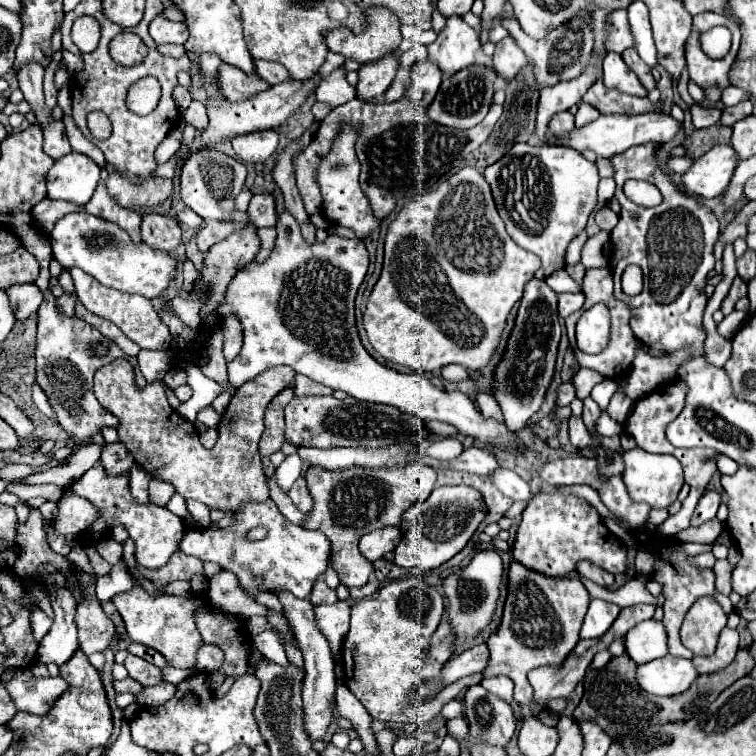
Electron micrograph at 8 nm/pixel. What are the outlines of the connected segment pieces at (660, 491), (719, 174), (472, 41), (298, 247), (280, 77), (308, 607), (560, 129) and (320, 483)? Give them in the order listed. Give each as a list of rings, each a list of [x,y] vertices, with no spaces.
[[[644,449],[626,451],[622,457],[624,457],[624,463],[626,463],[622,479],[624,479],[624,485],[626,485],[626,489],[628,489],[628,493],[632,495],[634,501],[648,503],[652,509],[666,509],[676,501],[676,497],[678,497],[678,493],[684,485],[682,465],[676,457],[654,455],[654,453],[648,453]]]
[[[716,145],[682,175],[684,191],[698,199],[714,199],[724,193],[736,167],[736,151],[730,145]]]
[[[448,17],[444,31],[438,39],[428,47],[428,59],[436,63],[436,67],[452,75],[462,71],[464,67],[476,65],[476,51],[480,49],[478,31],[468,27],[462,17]]]
[[[282,213],[278,225],[278,237],[272,255],[262,263],[248,263],[244,269],[236,273],[232,283],[228,285],[226,301],[220,304],[218,311],[222,317],[228,317],[230,313],[236,313],[244,327],[244,349],[228,363],[228,379],[232,387],[240,387],[242,383],[250,381],[258,373],[274,367],[274,365],[290,365],[296,373],[302,373],[322,385],[328,385],[332,389],[346,391],[358,401],[372,401],[372,403],[384,403],[392,405],[404,413],[416,415],[420,419],[438,419],[448,425],[454,425],[460,435],[468,435],[474,441],[478,441],[484,447],[500,449],[506,453],[520,453],[524,455],[528,451],[528,443],[516,437],[514,431],[508,431],[508,427],[498,419],[488,419],[480,415],[480,411],[474,407],[470,397],[466,397],[460,391],[442,391],[434,387],[426,377],[416,373],[398,373],[386,365],[380,365],[362,345],[356,329],[354,319],[354,297],[364,281],[364,275],[368,271],[368,253],[362,241],[344,239],[330,235],[324,243],[306,245],[298,223],[292,219],[290,213]]]
[[[254,61],[256,63],[256,73],[268,81],[270,85],[276,85],[276,83],[284,83],[284,81],[290,81],[292,77],[288,75],[288,71],[284,67],[280,67],[280,63],[272,63],[272,61]]]
[[[274,591],[274,595],[278,597],[278,601],[282,603],[284,609],[284,617],[288,619],[296,643],[304,655],[304,669],[306,669],[306,677],[304,677],[304,689],[302,689],[302,699],[304,699],[304,727],[308,731],[308,735],[312,739],[322,739],[324,733],[328,731],[330,723],[334,721],[334,713],[332,713],[332,703],[336,699],[336,675],[334,675],[334,659],[328,647],[326,637],[318,631],[316,621],[314,621],[314,613],[312,613],[312,603],[306,599],[296,599],[290,591]]]
[[[562,111],[560,115],[554,115],[550,121],[550,133],[554,137],[564,137],[570,135],[576,129],[574,125],[574,115],[570,111]]]
[[[418,459],[412,465],[400,469],[354,467],[338,473],[308,469],[306,481],[314,497],[314,509],[308,513],[306,529],[320,529],[330,539],[334,557],[332,567],[338,571],[340,583],[344,583],[346,587],[362,587],[370,581],[374,565],[362,557],[358,549],[360,537],[386,525],[400,525],[402,513],[412,503],[424,501],[432,493],[436,485],[436,471]]]

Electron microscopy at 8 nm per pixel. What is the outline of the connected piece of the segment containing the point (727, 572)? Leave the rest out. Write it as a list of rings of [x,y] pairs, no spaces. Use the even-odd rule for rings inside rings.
[[[718,559],[712,571],[716,575],[716,589],[720,593],[728,595],[732,591],[732,571],[734,571],[734,565],[728,559]]]

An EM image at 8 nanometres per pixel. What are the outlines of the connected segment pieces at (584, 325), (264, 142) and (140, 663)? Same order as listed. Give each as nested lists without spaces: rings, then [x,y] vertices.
[[[604,303],[584,311],[576,325],[578,349],[584,353],[602,353],[610,343],[610,311]]]
[[[268,129],[268,131],[256,131],[250,135],[234,137],[232,147],[234,147],[240,161],[264,163],[278,149],[278,133]]]
[[[128,655],[126,661],[124,661],[124,667],[128,669],[130,677],[136,679],[136,681],[140,681],[144,687],[154,687],[156,683],[164,683],[162,669],[158,669],[156,665],[144,661],[142,657]]]

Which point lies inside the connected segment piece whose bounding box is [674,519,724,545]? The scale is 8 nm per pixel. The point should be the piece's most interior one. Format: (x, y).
(708, 533)

